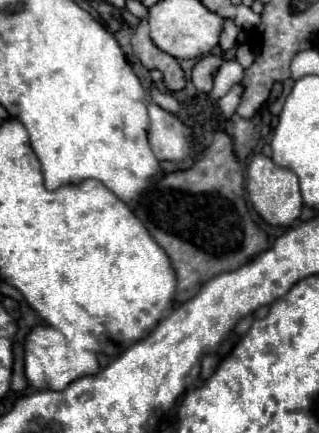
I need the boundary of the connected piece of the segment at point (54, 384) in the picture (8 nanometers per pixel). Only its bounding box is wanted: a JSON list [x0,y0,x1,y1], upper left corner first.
[24,324,100,390]

